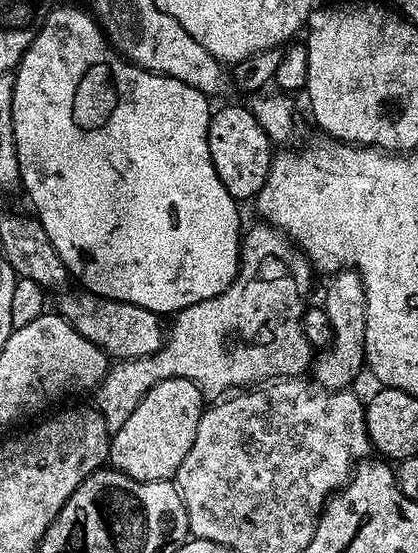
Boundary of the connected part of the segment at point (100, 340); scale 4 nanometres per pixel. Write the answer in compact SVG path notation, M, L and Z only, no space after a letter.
M90 292L78 293L71 294L64 300L61 313L74 330L81 332L81 336L85 336L85 340L89 340L97 348L101 348L104 354L115 360L134 360L160 353L165 343L165 326L163 330L162 324L159 323L162 322L160 315L149 312L137 304L118 302L112 298L100 298L98 294Z

